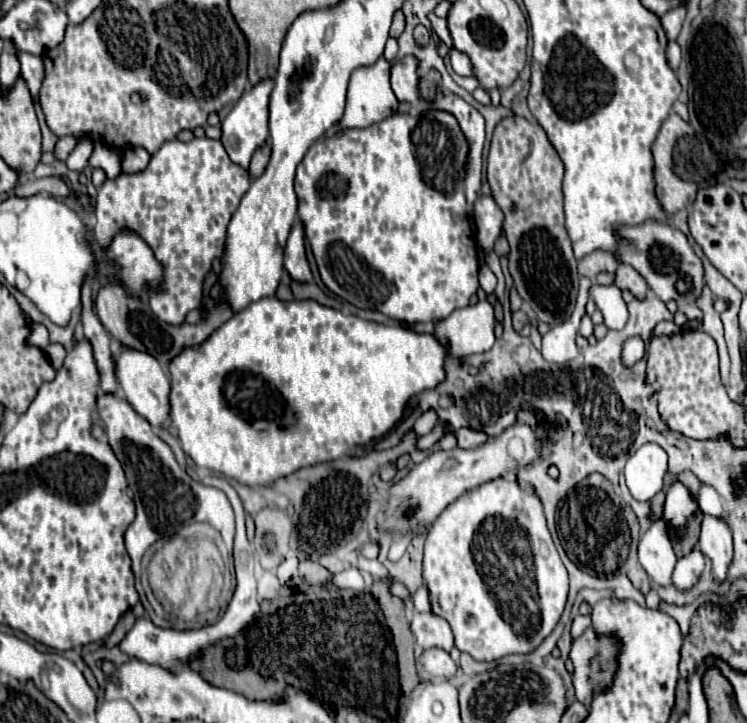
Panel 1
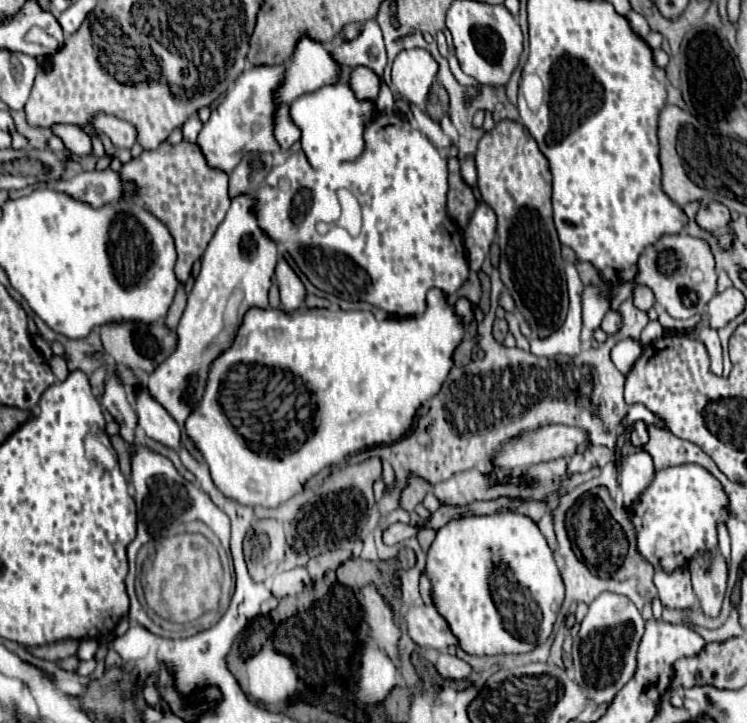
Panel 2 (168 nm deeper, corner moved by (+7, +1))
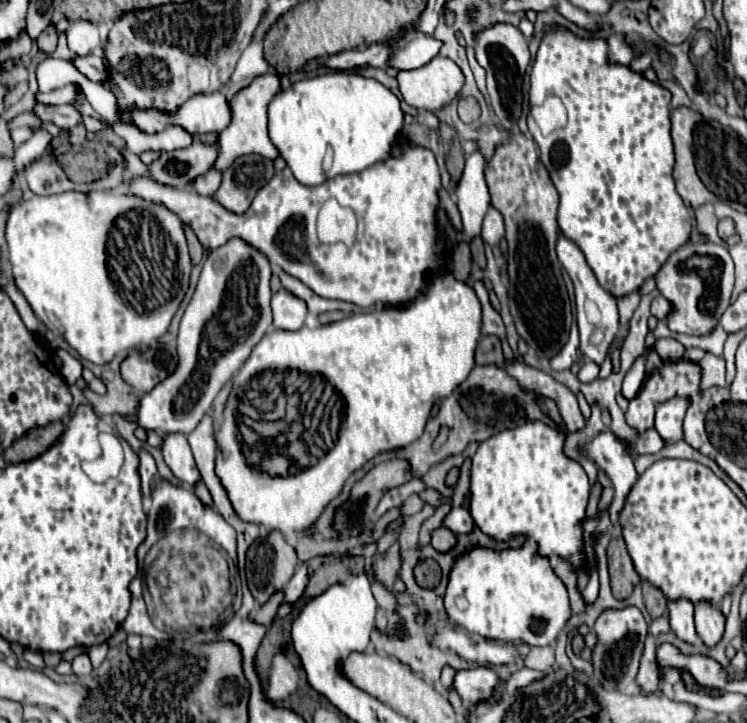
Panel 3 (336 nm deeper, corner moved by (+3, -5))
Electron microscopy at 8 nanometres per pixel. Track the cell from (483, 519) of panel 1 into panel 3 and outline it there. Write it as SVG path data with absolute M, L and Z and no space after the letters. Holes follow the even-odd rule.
M535 542L503 550L471 546L465 554L457 556L449 572L445 612L451 622L471 636L523 642L527 646L551 644L571 616L565 584L553 572L549 558L537 554Z

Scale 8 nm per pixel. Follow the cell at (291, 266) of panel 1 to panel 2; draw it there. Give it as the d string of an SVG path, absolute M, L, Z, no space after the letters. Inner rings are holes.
M279 260L275 268L275 278L279 282L279 298L281 298L279 308L285 314L293 314L305 300L305 286L285 260Z

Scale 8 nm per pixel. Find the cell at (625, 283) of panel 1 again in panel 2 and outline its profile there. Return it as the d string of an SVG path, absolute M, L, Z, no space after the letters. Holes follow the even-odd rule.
M637 286L635 288L635 294L633 294L633 302L639 310L649 310L653 304L655 304L655 296L653 296L653 290L647 288L647 286Z

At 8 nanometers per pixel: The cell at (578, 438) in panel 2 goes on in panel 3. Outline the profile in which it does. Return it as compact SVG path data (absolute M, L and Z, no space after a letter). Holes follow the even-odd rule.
M605 430L599 436L595 436L593 440L585 442L581 446L581 452L585 452L587 458L593 460L597 464L597 468L601 468L613 482L615 496L613 496L609 514L611 514L611 522L617 526L621 506L625 506L625 494L629 494L629 486L633 486L633 482L637 482L637 478L633 478L633 470L635 470L633 454L631 454L629 446L625 442L621 442L619 438L615 438L609 430Z

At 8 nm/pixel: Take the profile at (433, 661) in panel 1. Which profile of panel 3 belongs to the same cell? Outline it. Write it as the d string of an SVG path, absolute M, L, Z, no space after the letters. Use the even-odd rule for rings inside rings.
M473 666L469 670L457 670L453 678L453 688L459 692L463 700L469 700L469 704L477 704L481 700L487 700L495 686L499 682L499 676L487 668L487 666Z

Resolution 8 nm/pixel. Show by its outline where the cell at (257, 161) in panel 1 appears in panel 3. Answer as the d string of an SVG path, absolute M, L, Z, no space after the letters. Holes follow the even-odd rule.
M247 154L223 172L223 182L217 190L217 200L227 210L243 214L251 206L257 190L261 190L261 186L265 186L265 182L269 182L273 174L273 160L267 160L259 154Z

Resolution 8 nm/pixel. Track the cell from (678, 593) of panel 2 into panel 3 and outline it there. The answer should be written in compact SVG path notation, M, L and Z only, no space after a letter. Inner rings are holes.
M667 602L671 630L685 642L697 644L697 632L693 622L693 602Z

